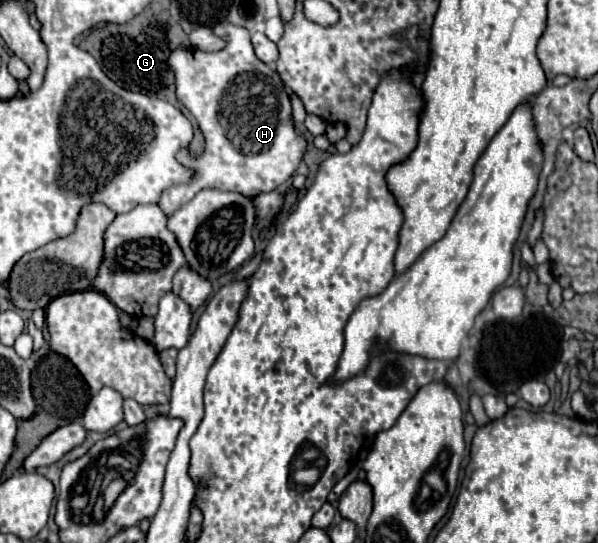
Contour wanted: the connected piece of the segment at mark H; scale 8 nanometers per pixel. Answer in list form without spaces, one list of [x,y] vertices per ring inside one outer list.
[[[222,22],[216,26],[218,36],[224,36],[228,40],[226,48],[220,52],[202,52],[196,48],[176,48],[168,56],[168,66],[174,72],[176,82],[176,96],[178,100],[190,110],[190,114],[196,118],[204,138],[206,138],[206,150],[200,158],[188,158],[188,150],[180,150],[176,160],[198,160],[198,176],[192,178],[192,182],[172,186],[164,190],[160,198],[162,210],[172,216],[180,206],[190,202],[196,192],[204,188],[218,188],[218,190],[234,190],[248,198],[256,198],[262,192],[272,192],[280,184],[284,184],[302,162],[302,156],[306,152],[308,140],[304,134],[296,132],[292,124],[292,106],[288,92],[284,88],[284,82],[280,80],[278,72],[260,62],[254,54],[250,32],[242,26],[234,26],[230,22]]]

